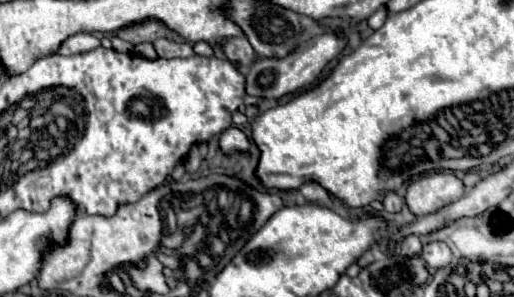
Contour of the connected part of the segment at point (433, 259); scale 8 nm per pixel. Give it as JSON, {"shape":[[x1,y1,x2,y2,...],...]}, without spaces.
{"shape":[[429,242,429,244,423,246,421,256,423,256,423,260,427,262,429,268,437,270,437,268,447,266,451,262,453,254,451,254,451,250,449,250,449,246,445,242]]}

